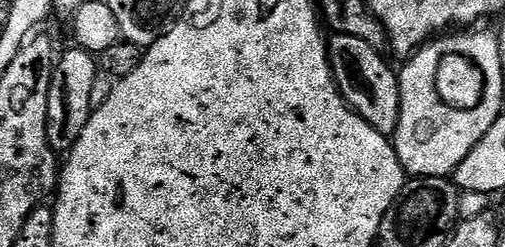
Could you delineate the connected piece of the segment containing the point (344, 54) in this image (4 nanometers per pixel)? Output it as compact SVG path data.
M331 34L328 39L330 68L342 100L376 133L393 137L396 125L400 121L400 85L399 72L390 68L390 63L383 52L372 49L368 41L360 41L360 37Z

